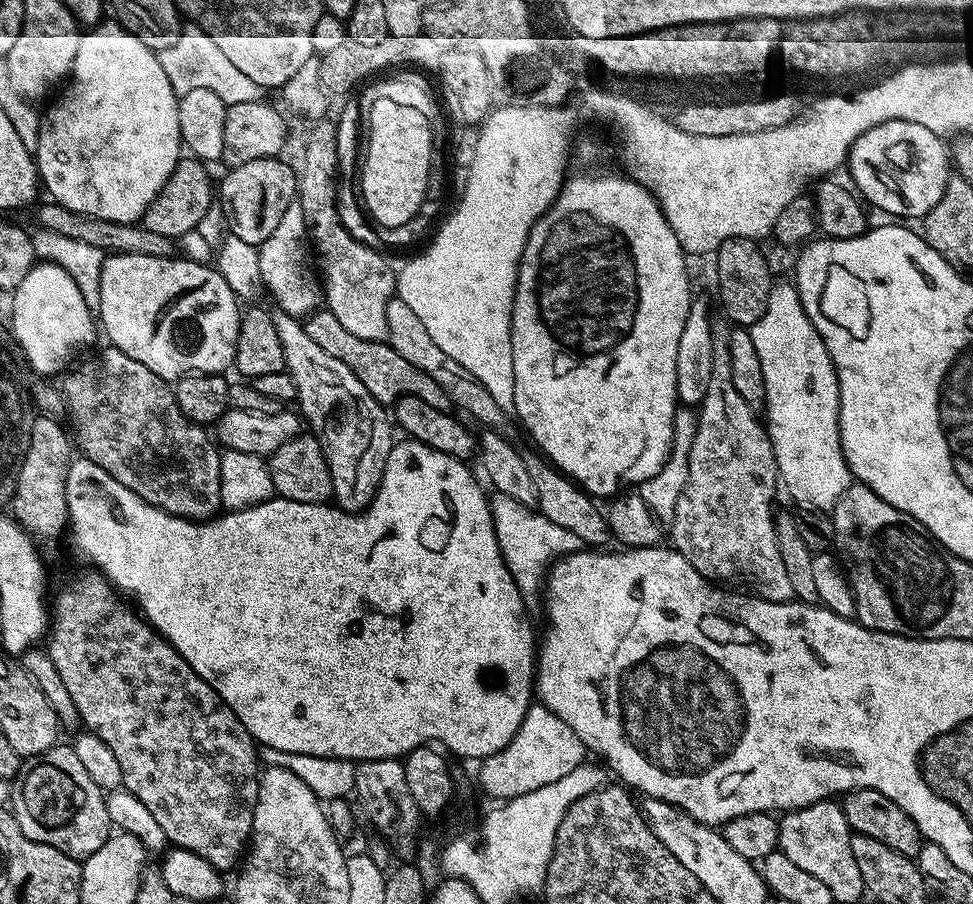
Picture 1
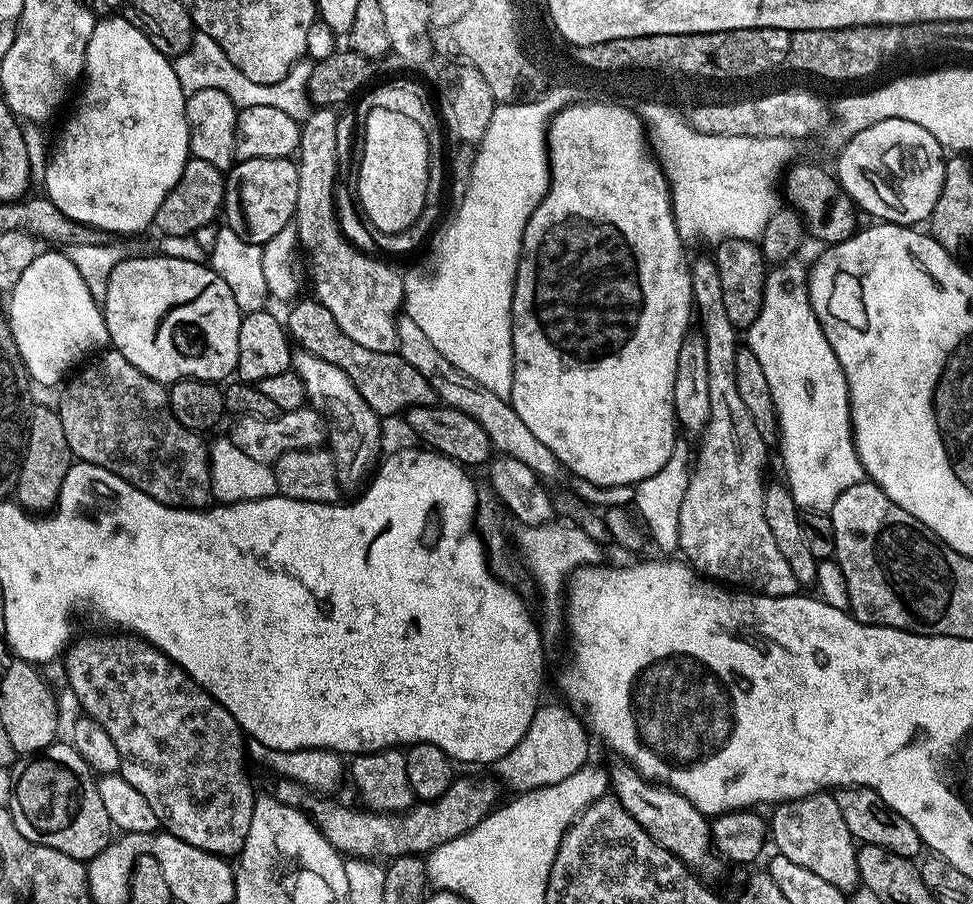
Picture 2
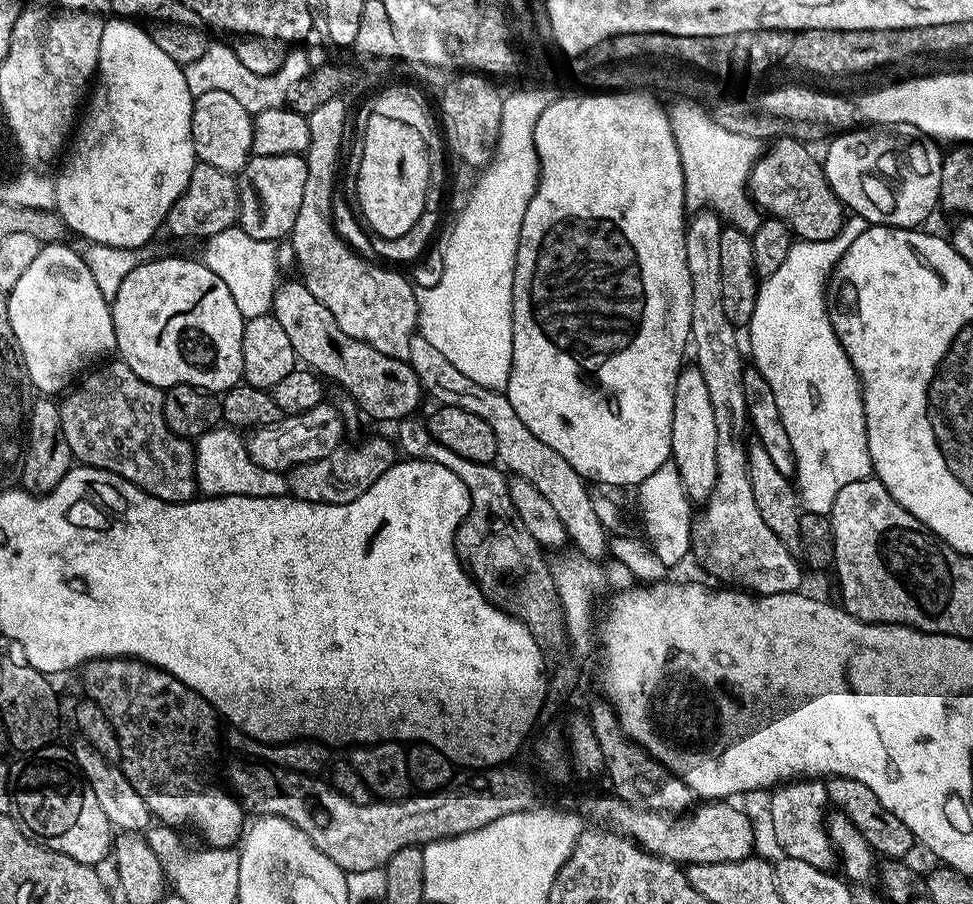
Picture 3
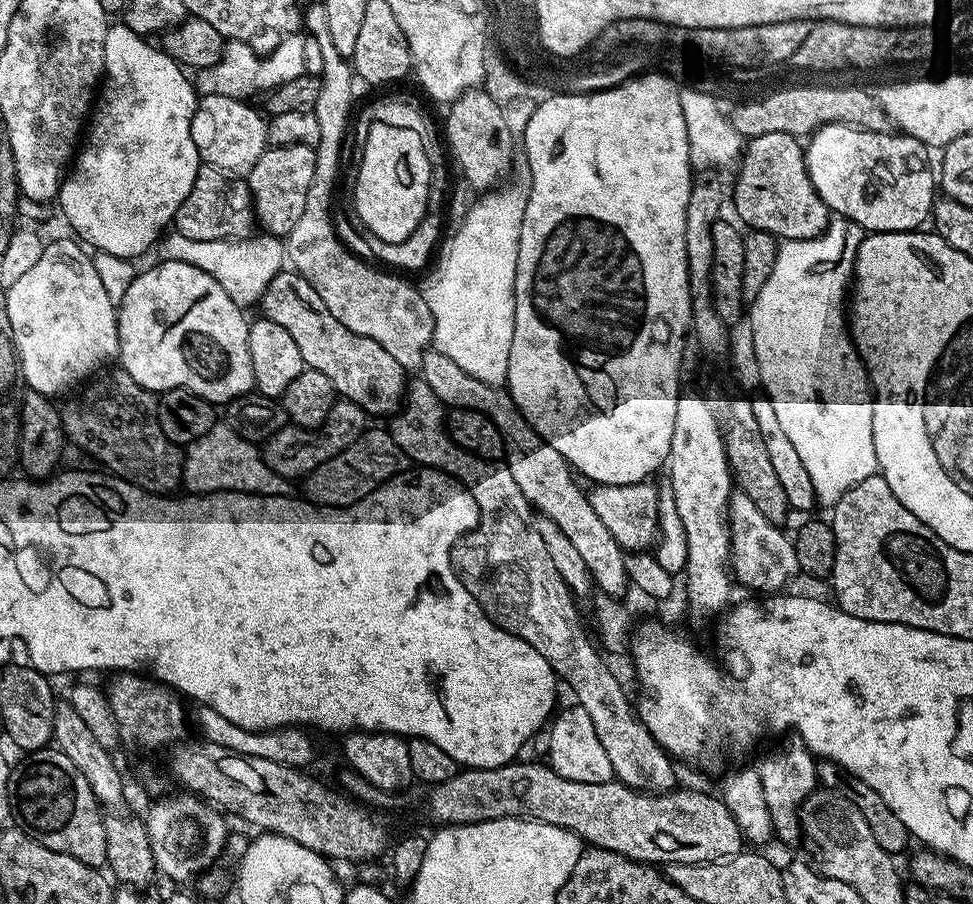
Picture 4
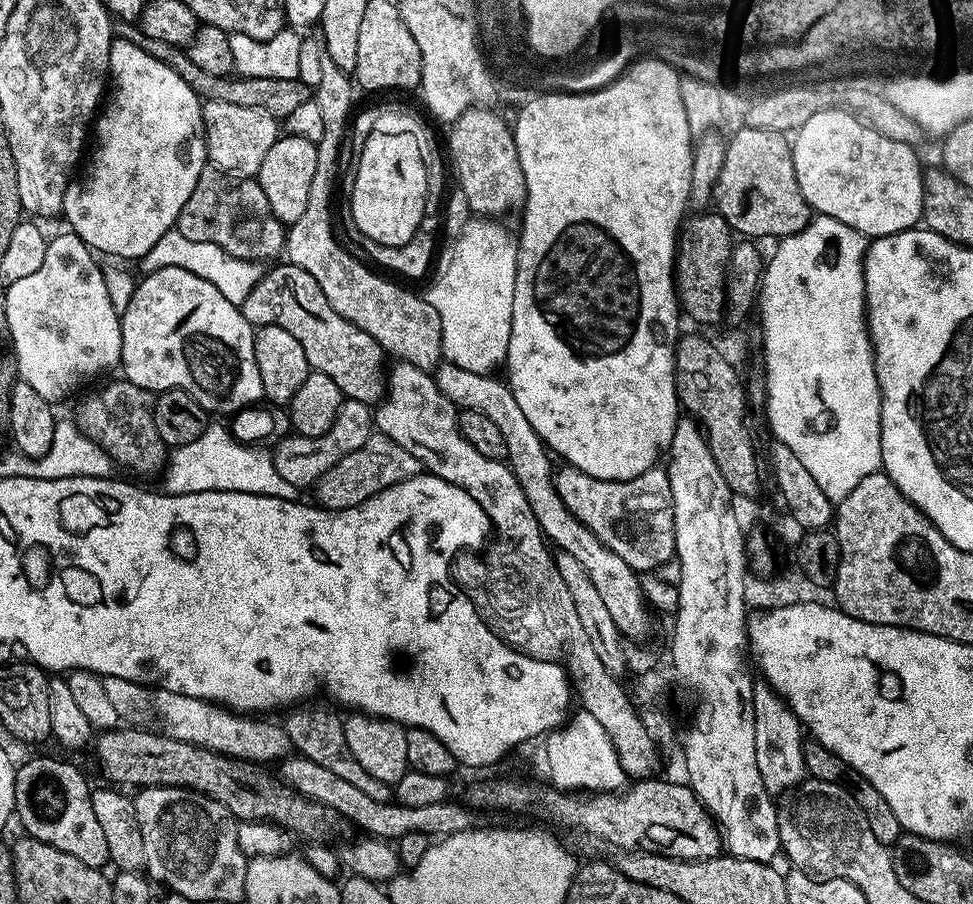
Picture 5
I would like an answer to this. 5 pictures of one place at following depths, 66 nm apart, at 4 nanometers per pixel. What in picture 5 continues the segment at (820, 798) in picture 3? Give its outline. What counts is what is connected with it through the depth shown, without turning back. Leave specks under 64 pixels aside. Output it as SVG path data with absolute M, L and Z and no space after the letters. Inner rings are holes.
M767 682L752 685L752 710L754 712L754 759L758 762L758 774L762 774L762 786L773 794L783 794L805 780L804 746L806 732L800 719L794 715L788 701L784 700Z

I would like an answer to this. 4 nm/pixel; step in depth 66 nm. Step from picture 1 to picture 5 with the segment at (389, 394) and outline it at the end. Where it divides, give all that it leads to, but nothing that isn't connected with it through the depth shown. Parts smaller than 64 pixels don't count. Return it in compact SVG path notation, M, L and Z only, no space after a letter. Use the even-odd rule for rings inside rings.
M287 262L280 263L272 266L277 266L277 268L272 268L269 272L267 269L261 275L258 286L254 286L254 290L250 290L246 302L239 305L240 313L254 326L261 324L282 326L282 330L287 330L297 342L302 342L302 350L306 353L309 369L326 374L326 378L334 378L334 383L337 384L338 390L342 390L345 398L357 400L369 406L379 404L384 399L386 387L386 363L384 364L386 353L384 349L380 347L377 340L370 338L370 334L366 334L366 330L354 326L354 322L342 318L342 314L338 314L328 305L326 294L322 294L322 286L318 286L318 282L314 282L314 278L310 278L310 274L306 274L306 270L302 270L302 266L294 266Z

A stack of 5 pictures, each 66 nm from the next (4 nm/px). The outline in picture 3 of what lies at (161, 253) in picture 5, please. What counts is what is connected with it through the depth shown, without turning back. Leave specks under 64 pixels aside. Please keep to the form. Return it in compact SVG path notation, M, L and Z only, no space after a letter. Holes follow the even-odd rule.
M233 226L222 230L218 234L207 237L202 255L202 263L230 289L234 294L234 302L238 302L238 310L244 315L245 320L258 318L265 315L266 310L271 309L272 300L276 296L278 287L279 266L276 265L275 243L258 238L250 238L250 234L241 232L239 227Z

